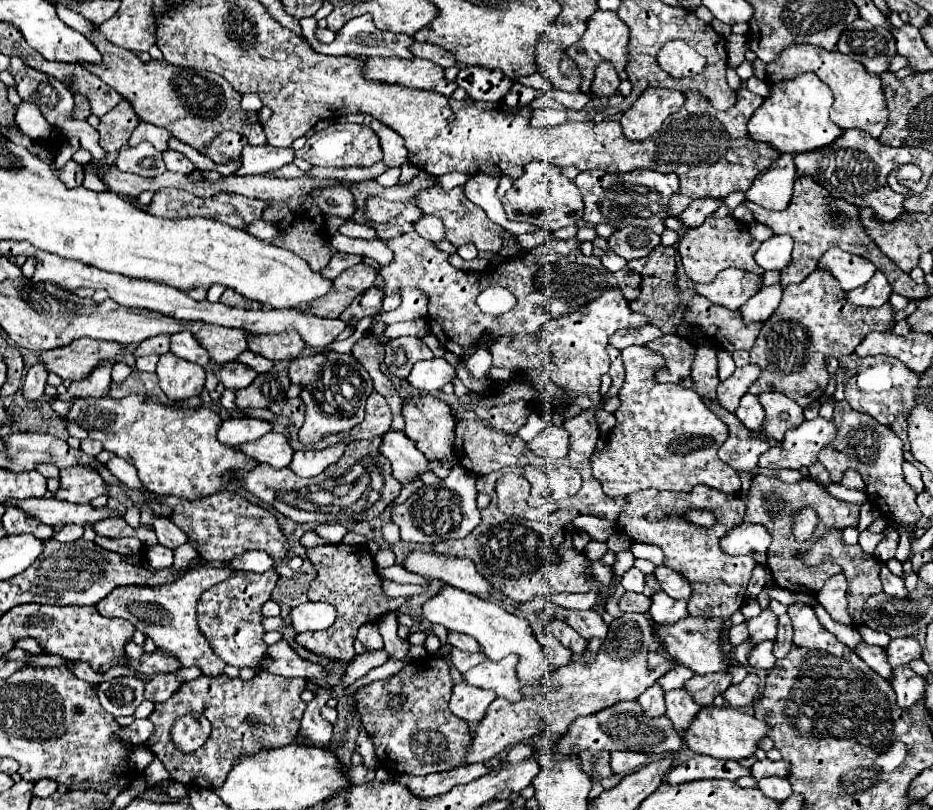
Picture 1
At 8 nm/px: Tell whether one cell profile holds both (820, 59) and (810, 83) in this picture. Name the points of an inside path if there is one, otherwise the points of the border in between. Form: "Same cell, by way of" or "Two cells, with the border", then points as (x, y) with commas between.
Two cells, with the border (772, 86), (783, 81), (795, 80), (797, 77), (803, 76), (808, 72), (815, 73), (833, 92), (834, 103), (830, 108), (830, 118), (841, 129)

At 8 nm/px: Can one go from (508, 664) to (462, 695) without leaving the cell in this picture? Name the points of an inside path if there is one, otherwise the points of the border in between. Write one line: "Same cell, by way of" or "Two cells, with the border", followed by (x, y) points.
Two cells, with the border (463, 680), (475, 687), (492, 690), (492, 692), (496, 693), (496, 698)

